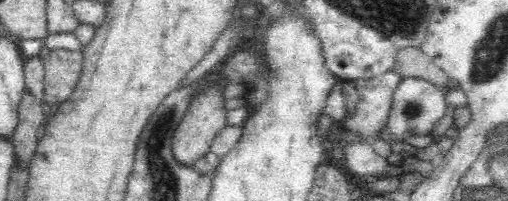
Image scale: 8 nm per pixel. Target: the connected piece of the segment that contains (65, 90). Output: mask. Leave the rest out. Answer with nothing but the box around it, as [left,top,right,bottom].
[44,50,83,104]

